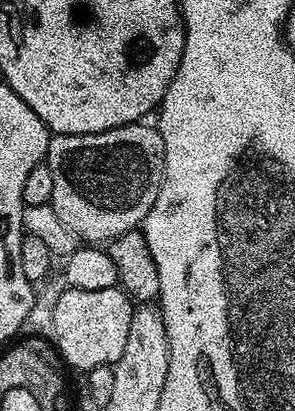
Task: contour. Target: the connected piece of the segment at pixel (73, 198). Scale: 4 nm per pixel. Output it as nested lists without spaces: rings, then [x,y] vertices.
[[[133,124],[93,134],[52,134],[46,164],[54,176],[51,205],[62,224],[77,239],[88,244],[107,244],[127,230],[137,229],[158,200],[164,179],[164,145],[155,125]]]

